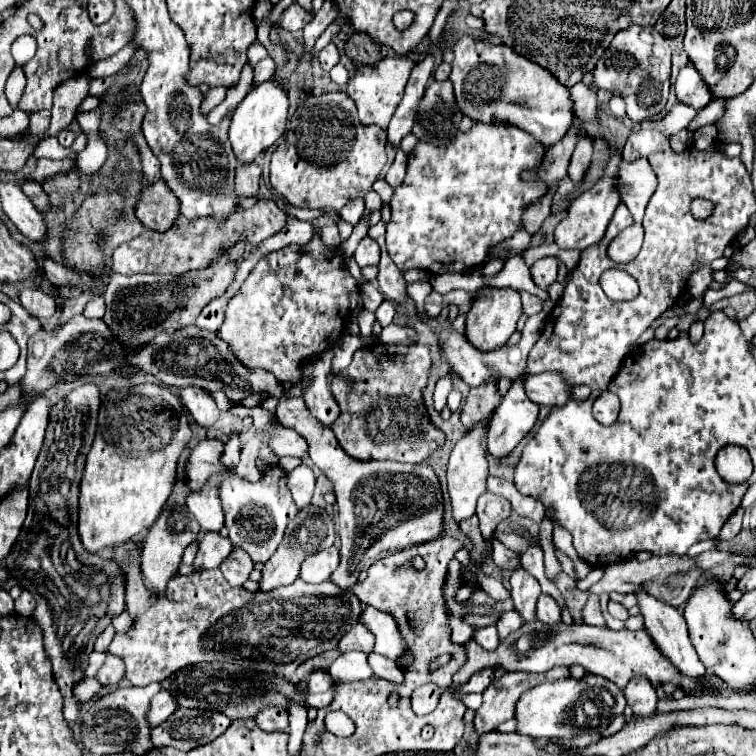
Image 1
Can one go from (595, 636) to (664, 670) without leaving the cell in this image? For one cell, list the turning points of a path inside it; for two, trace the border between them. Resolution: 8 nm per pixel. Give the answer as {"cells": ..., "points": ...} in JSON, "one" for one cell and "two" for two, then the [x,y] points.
{"cells":"one","points":[[625,641]]}

